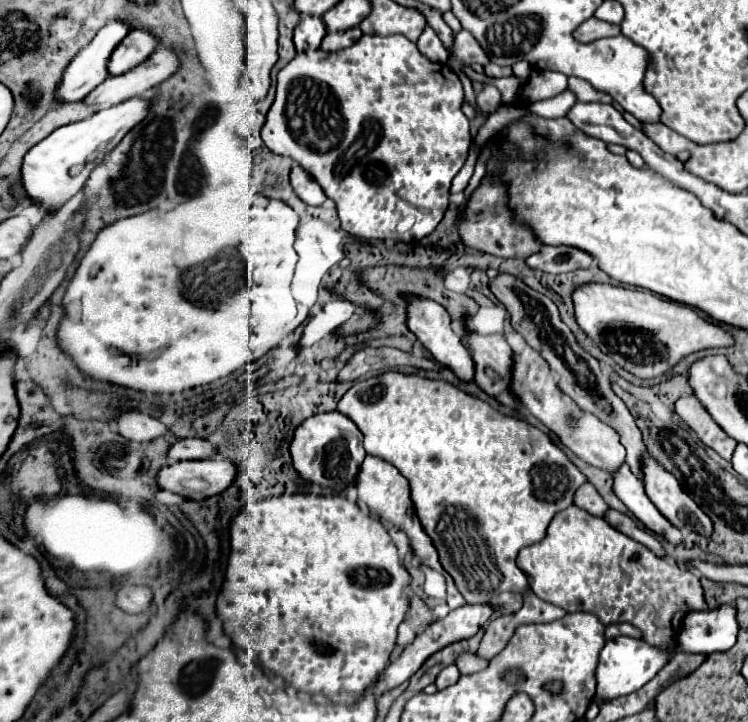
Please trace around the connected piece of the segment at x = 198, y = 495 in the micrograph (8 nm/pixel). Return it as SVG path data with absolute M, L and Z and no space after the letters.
M228 459L180 461L160 469L158 485L186 499L208 499L226 491L238 477L238 465Z

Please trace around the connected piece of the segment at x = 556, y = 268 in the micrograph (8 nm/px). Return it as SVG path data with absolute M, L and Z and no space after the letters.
M556 245L556 247L542 247L538 253L530 255L526 263L532 269L540 269L544 273L570 273L576 269L588 269L592 265L592 255L586 251L578 251L578 247Z

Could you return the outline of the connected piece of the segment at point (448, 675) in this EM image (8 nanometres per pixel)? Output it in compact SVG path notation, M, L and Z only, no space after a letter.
M449 665L438 673L438 677L436 677L435 680L435 685L438 689L445 689L448 686L457 683L460 676L461 674L456 665Z

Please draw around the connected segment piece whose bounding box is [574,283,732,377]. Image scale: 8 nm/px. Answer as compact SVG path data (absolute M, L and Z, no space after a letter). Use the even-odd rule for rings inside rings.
M590 283L574 291L574 307L576 321L588 333L588 337L620 367L638 377L660 375L650 369L654 363L644 367L644 359L658 359L658 365L666 365L660 367L662 373L666 373L688 353L732 345L728 325L704 321L692 307L664 299L650 291L626 289L612 283Z

